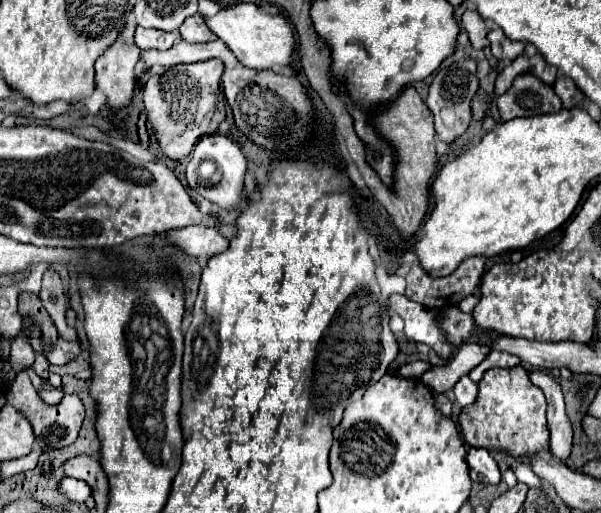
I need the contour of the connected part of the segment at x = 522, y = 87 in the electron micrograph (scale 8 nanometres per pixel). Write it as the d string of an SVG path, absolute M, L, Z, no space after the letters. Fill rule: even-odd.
M522 73L520 77L516 77L512 87L504 95L500 95L496 103L502 123L514 117L556 113L562 109L562 101L554 93L554 89L550 85L544 85L532 73Z

